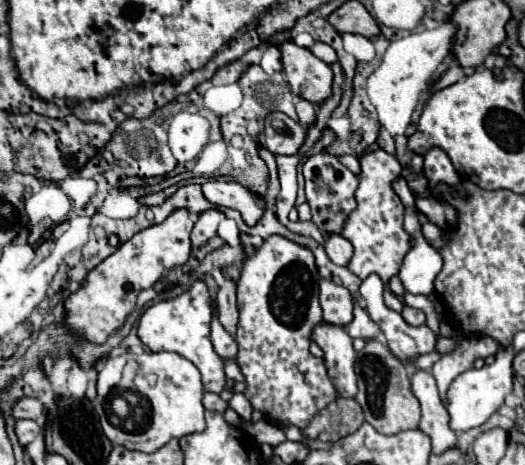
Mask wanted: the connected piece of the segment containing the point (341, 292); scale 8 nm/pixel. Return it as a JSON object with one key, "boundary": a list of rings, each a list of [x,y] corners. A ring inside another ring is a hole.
{"boundary":[[[321,280],[319,300],[323,308],[323,322],[333,326],[347,326],[353,320],[353,298],[347,288],[331,280]]]}

